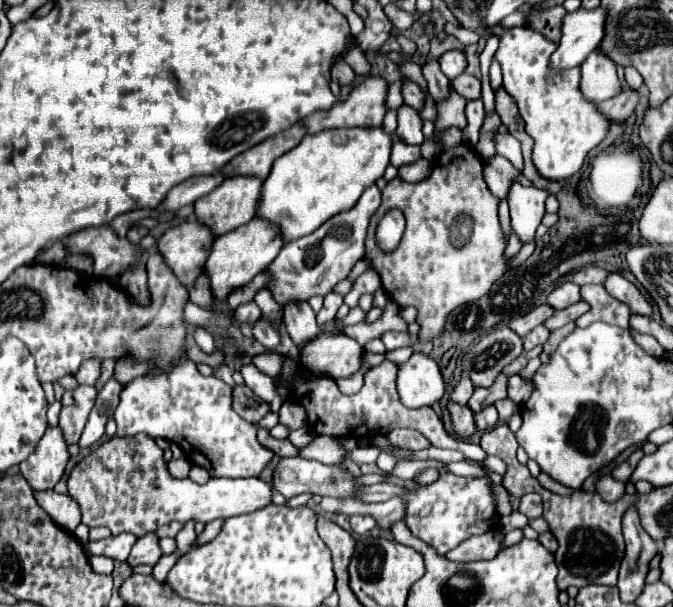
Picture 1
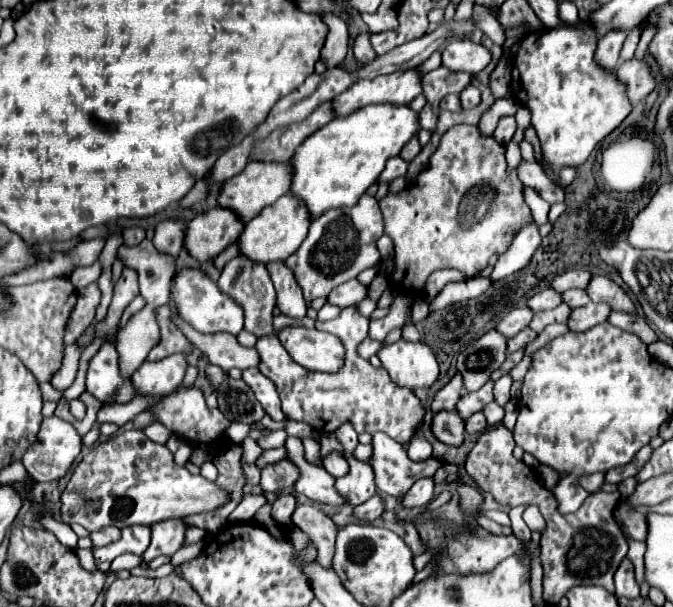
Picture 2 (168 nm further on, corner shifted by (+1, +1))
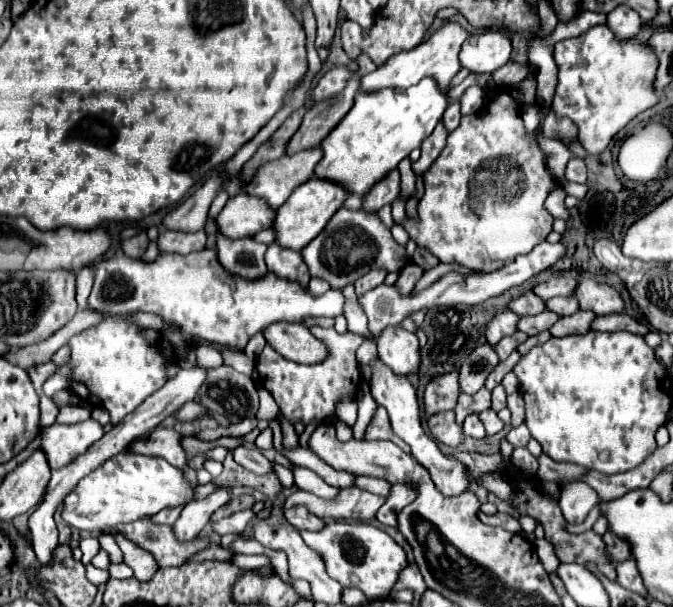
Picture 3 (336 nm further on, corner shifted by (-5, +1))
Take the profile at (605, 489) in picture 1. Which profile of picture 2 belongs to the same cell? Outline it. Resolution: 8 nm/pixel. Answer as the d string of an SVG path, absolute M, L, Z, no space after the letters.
M594 472L594 474L582 476L582 478L580 478L580 486L582 486L586 492L598 492L598 490L604 486L604 472Z

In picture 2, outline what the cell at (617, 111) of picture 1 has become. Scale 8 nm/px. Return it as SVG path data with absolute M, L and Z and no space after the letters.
M628 60L616 70L616 78L626 86L626 94L632 104L644 100L656 86L650 68L644 60Z

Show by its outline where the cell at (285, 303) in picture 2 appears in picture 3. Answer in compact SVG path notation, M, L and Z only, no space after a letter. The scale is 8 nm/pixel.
M270 244L266 252L268 270L280 278L296 280L300 284L308 284L310 274L306 262L302 260L302 252L290 252L290 248L278 248L278 244Z

